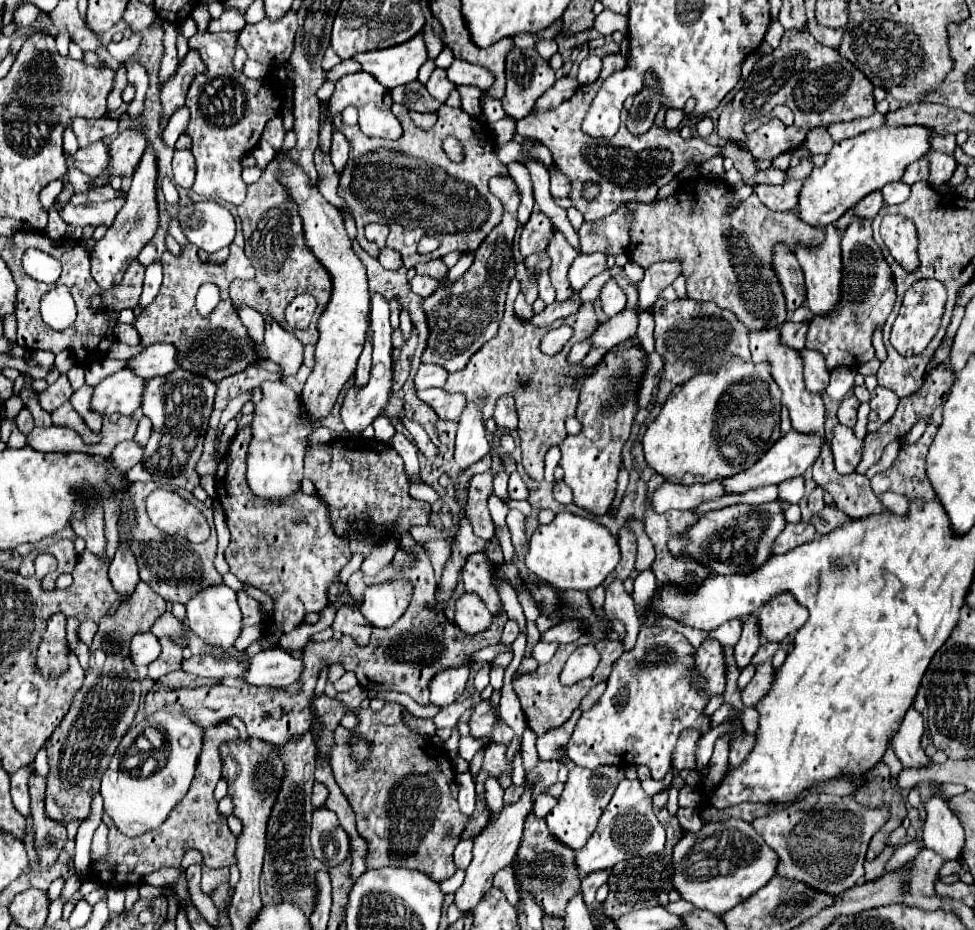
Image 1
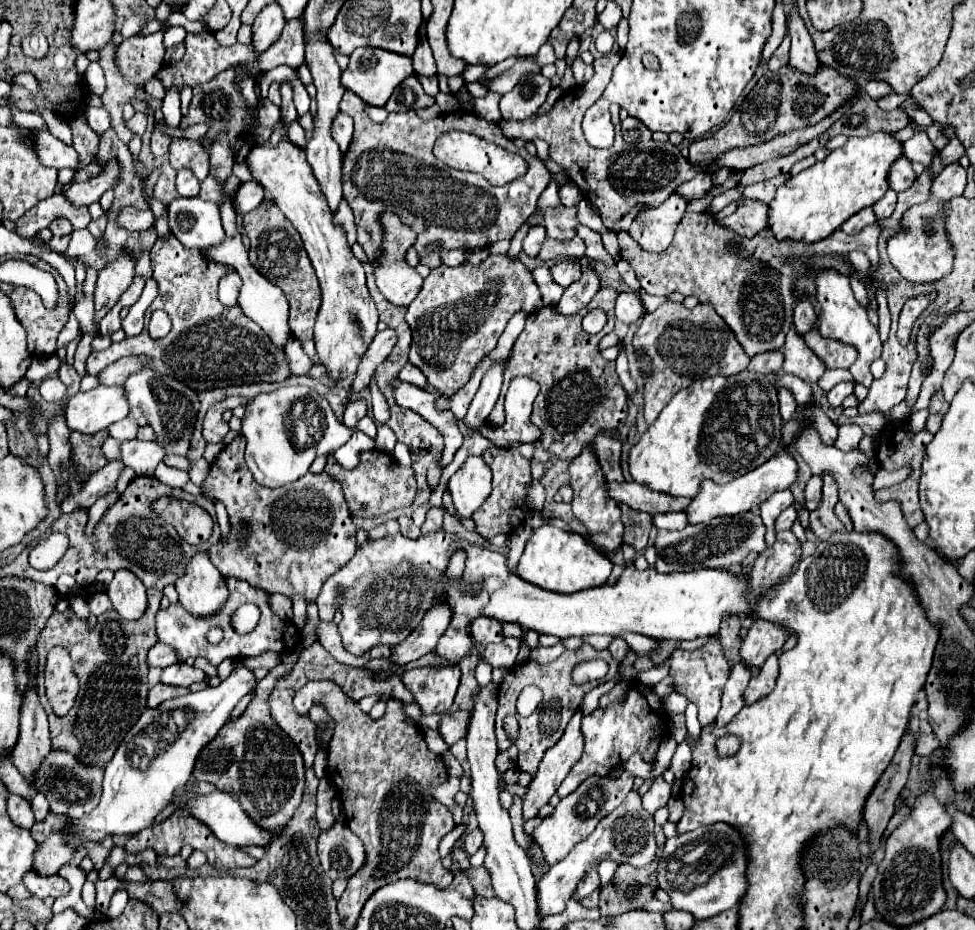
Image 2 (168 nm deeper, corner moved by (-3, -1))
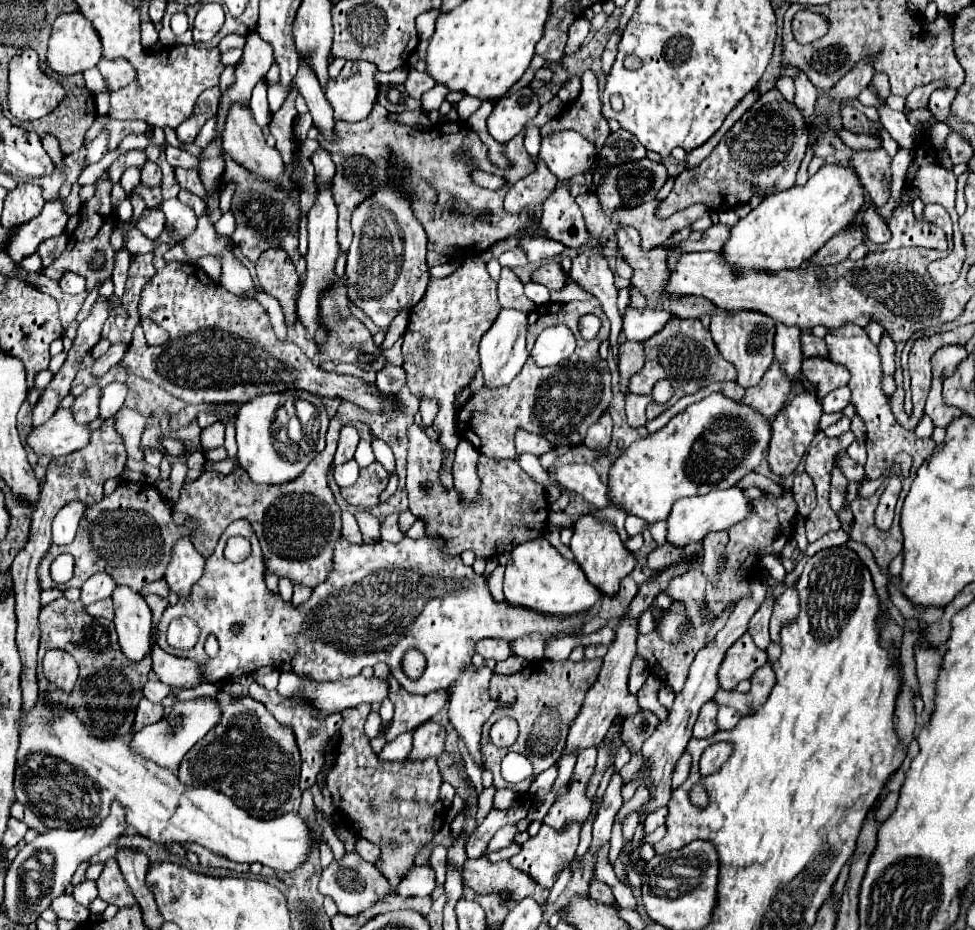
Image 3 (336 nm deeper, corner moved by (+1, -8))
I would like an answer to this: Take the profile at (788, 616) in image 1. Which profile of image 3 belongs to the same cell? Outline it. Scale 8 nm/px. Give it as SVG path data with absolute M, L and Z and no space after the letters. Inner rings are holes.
M745 632L725 654L719 668L719 686L723 690L735 690L741 680L749 680L757 668L767 662L763 650L759 650L749 632Z

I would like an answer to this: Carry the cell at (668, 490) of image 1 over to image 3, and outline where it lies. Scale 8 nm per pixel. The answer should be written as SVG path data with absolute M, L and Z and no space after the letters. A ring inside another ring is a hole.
M565 464L559 468L549 468L547 474L549 480L557 482L559 488L583 496L587 502L595 504L597 508L611 506L607 496L607 486L599 480L597 472L589 464Z

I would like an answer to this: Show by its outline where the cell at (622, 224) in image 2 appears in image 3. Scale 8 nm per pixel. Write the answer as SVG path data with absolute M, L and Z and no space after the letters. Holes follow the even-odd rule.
M559 180L555 190L551 192L551 196L543 202L541 224L543 224L543 228L551 240L563 242L563 246L567 246L567 248L581 248L587 242L585 220L583 220L579 206L575 204L575 198L569 194L569 180Z

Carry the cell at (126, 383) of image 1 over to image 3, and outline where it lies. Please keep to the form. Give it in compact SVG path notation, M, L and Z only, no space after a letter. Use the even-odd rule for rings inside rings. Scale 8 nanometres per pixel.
M57 410L45 424L35 426L27 434L27 446L37 454L49 460L67 456L89 442L91 430L73 420L71 410Z

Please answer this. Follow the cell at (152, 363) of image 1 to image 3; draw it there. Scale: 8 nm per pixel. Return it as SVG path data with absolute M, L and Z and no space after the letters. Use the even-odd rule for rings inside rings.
M89 386L81 396L77 396L73 400L69 410L75 414L75 422L89 424L89 422L93 422L97 418L99 396L101 396L101 388L99 386Z

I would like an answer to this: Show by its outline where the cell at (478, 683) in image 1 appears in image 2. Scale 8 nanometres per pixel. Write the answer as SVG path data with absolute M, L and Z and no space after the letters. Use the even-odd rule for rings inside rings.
M505 637L501 643L485 645L483 657L491 667L507 667L515 665L515 657L519 651L519 641L515 637Z

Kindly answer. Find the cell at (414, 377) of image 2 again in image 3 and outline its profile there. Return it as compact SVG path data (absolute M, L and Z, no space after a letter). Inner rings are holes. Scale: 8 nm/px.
M385 366L377 372L377 390L383 394L395 394L405 384L405 370L401 366Z

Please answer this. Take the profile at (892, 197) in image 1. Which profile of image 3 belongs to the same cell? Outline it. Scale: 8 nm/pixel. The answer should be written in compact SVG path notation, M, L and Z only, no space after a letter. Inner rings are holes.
M873 206L865 212L865 218L863 222L867 224L867 240L875 242L875 244L885 244L891 240L891 232L889 228L883 224L883 220L875 214Z

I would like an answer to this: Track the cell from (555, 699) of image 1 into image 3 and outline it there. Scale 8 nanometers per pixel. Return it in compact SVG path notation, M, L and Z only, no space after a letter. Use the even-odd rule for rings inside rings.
M601 658L595 660L581 660L581 662L571 662L571 660L563 660L563 662L553 662L553 660L535 660L529 662L529 666L525 666L521 672L511 674L511 676L493 676L491 678L491 686L489 686L489 694L491 700L497 698L499 690L503 690L505 686L513 686L517 690L517 702L513 708L497 708L491 718L487 718L487 722L483 724L483 732L481 732L481 754L483 754L483 770L491 770L493 772L493 786L497 790L501 788L511 788L519 800L525 800L529 794L529 786L533 782L533 778L547 770L549 766L553 766L559 756L565 750L565 742L567 742L567 730L571 726L571 722L575 720L575 716L579 714L579 708L583 704L583 698L587 694L587 690L595 684L595 678L601 670ZM509 716L515 718L519 724L519 736L515 740L515 744L509 748L513 752L525 754L529 758L529 762L533 764L533 776L519 782L519 784L507 784L501 774L499 774L499 764L503 760L503 754L509 750L501 750L497 746L493 746L491 738L489 738L489 726L493 722L497 722L499 718Z

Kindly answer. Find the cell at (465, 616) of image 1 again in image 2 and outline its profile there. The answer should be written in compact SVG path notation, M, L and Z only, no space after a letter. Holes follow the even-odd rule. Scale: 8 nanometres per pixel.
M481 615L479 619L473 619L471 623L471 637L475 639L477 645L499 643L503 639L501 623L497 619L487 619L485 615Z

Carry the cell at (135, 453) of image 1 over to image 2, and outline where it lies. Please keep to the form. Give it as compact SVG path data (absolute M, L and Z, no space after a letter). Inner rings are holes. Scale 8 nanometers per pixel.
M111 459L107 463L107 467L103 467L103 471L95 471L89 481L85 483L85 487L73 495L71 499L65 499L61 503L63 513L71 513L77 507L91 507L99 497L105 497L109 493L115 491L117 487L117 479L121 475L121 471L125 469L125 463L119 459Z

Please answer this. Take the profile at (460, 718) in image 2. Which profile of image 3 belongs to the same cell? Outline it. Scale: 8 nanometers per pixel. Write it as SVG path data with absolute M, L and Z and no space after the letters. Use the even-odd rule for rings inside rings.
M425 722L413 732L413 748L407 760L423 762L427 758L437 758L445 746L445 730L437 722Z

